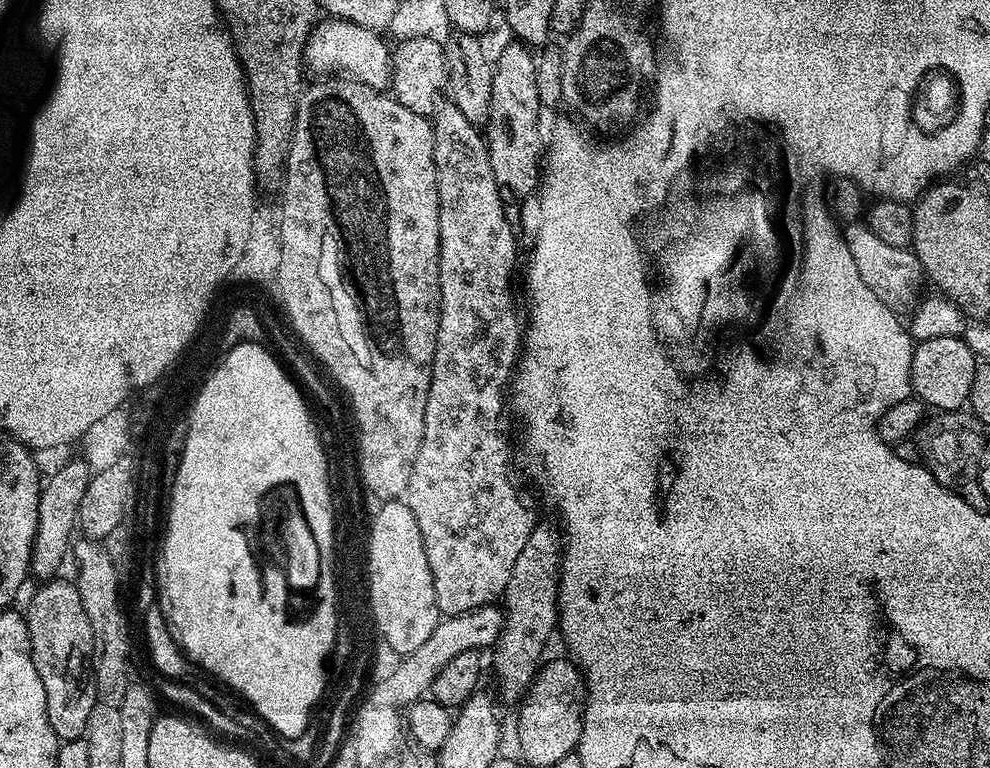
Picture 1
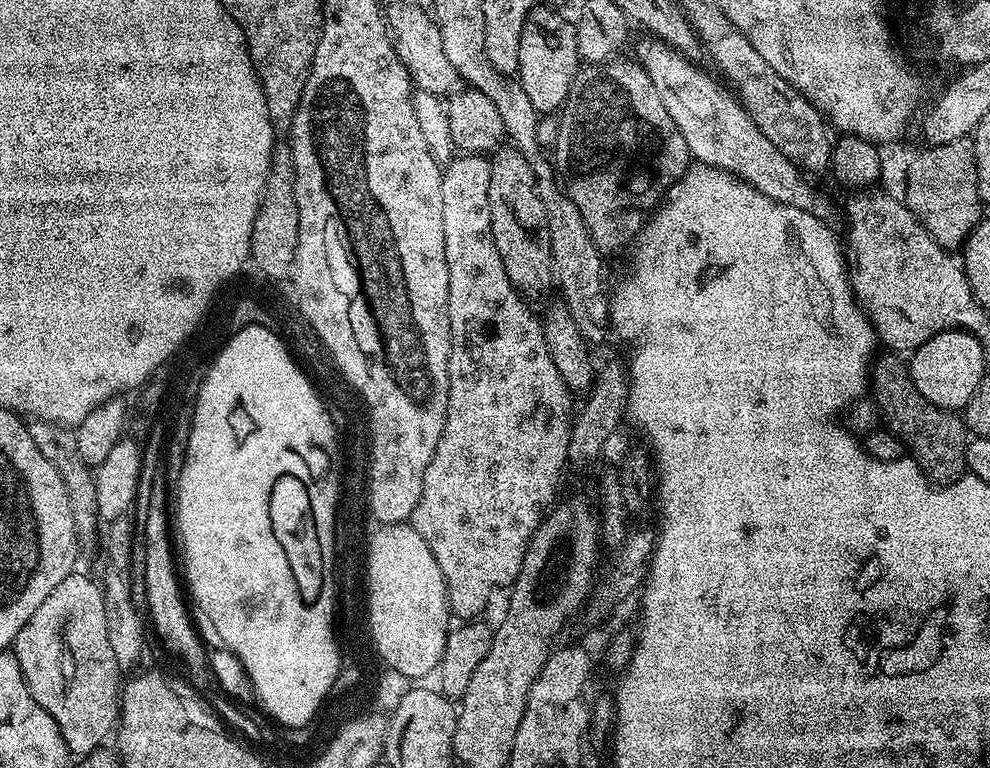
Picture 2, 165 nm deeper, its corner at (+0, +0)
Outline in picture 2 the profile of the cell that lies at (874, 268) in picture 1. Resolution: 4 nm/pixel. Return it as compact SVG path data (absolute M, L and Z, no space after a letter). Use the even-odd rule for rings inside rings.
M652 36L646 37L642 52L636 57L661 95L670 118L674 119L686 139L689 153L695 161L731 172L774 202L794 206L815 220L831 221L831 198L819 192L811 184L812 180L789 162L786 154L782 154L782 150L778 150L778 146L774 146L762 130L758 130L751 114L727 87L720 88L710 75L692 64L694 62L689 57Z

